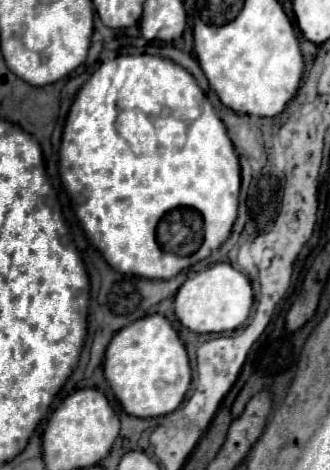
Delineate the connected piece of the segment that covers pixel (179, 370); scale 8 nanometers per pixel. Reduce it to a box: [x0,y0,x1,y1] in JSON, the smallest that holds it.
[103,315,191,417]

